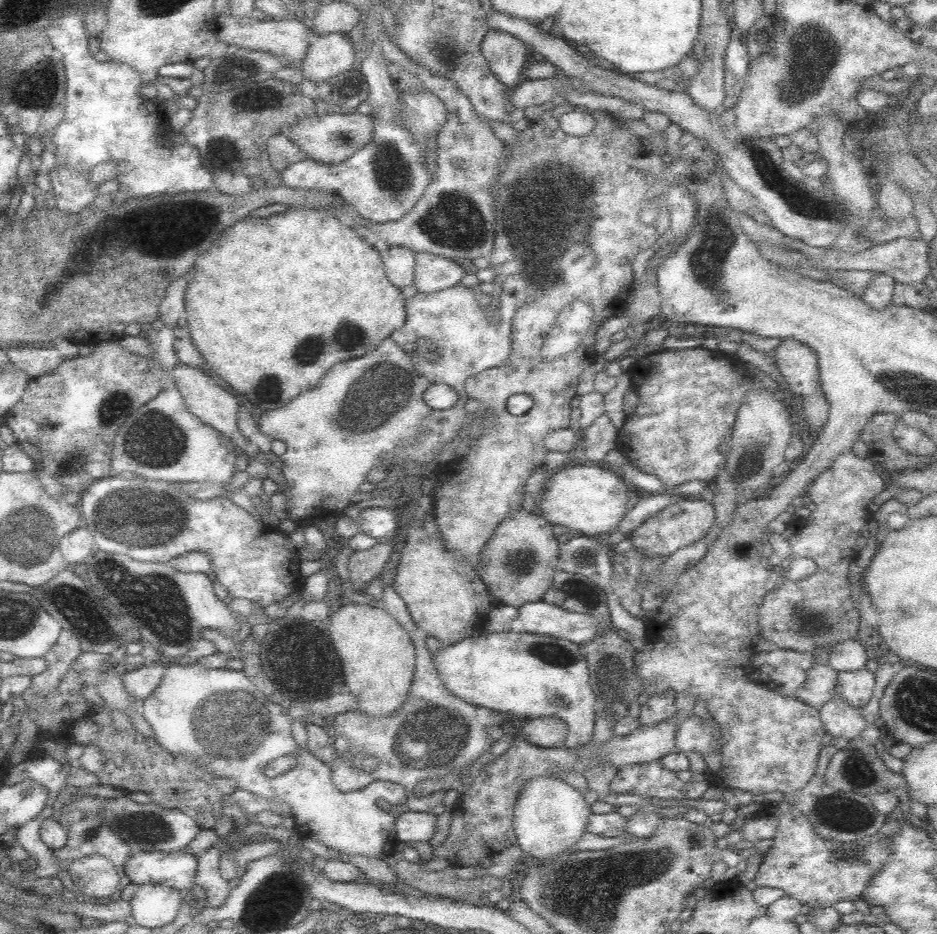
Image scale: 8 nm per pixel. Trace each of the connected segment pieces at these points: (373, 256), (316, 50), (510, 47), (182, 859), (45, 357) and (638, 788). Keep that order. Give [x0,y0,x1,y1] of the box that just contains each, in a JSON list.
[[184,207,406,411],[300,33,357,83],[481,29,530,89],[124,850,197,891],[5,344,64,379],[609,759,710,803]]

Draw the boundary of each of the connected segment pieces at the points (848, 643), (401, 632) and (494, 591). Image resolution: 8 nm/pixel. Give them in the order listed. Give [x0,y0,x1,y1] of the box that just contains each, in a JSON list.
[[829,638,868,672],[327,600,415,716],[476,508,560,609]]

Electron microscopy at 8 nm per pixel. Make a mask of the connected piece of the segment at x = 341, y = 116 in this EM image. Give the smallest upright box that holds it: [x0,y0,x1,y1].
[289,110,374,164]

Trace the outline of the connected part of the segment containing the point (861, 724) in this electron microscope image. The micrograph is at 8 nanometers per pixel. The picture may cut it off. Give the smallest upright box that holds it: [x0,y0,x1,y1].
[819,693,866,740]

